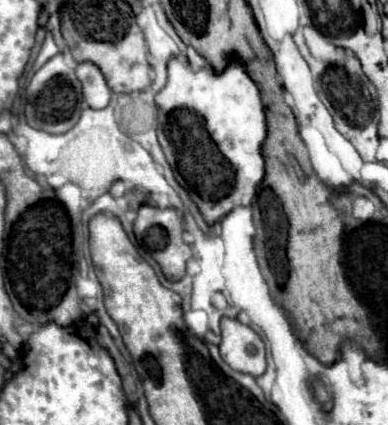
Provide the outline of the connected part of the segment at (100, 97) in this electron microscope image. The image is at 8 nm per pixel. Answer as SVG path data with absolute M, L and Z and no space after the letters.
M85 62L77 66L77 78L83 84L83 100L91 108L107 108L107 104L113 98L113 92L107 86L101 70L95 64Z

